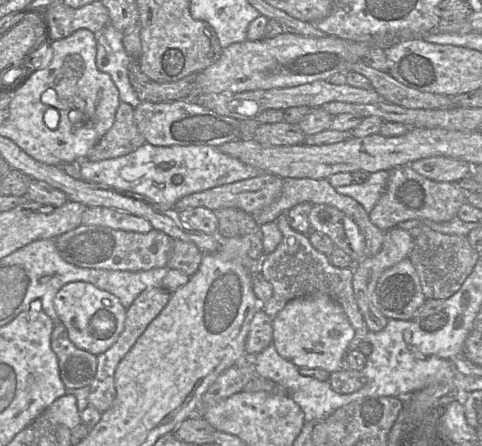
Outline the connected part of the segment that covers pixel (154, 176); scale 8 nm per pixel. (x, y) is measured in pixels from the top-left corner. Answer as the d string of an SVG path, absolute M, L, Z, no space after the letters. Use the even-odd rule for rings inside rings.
M147 142L121 157L100 161L82 159L80 170L84 181L102 183L146 196L164 209L174 208L184 196L265 174L262 170L221 152L217 147L155 146ZM175 175L182 177L181 184L173 184L172 178Z

